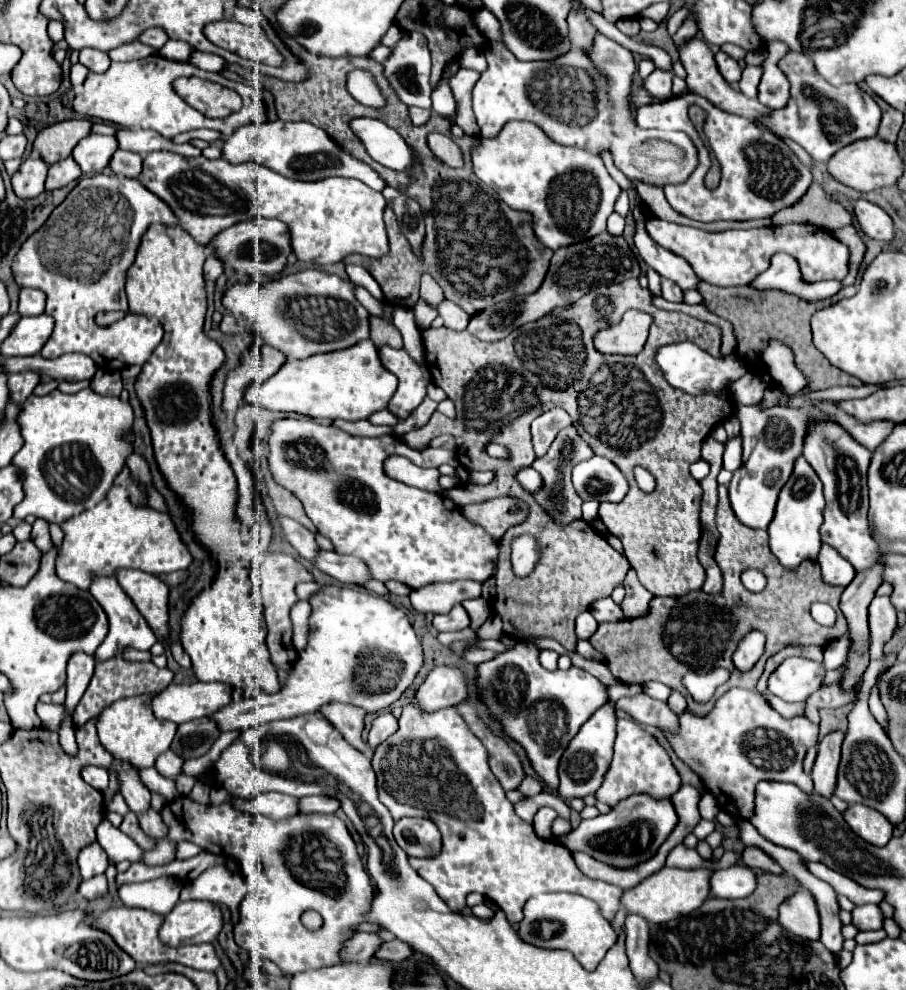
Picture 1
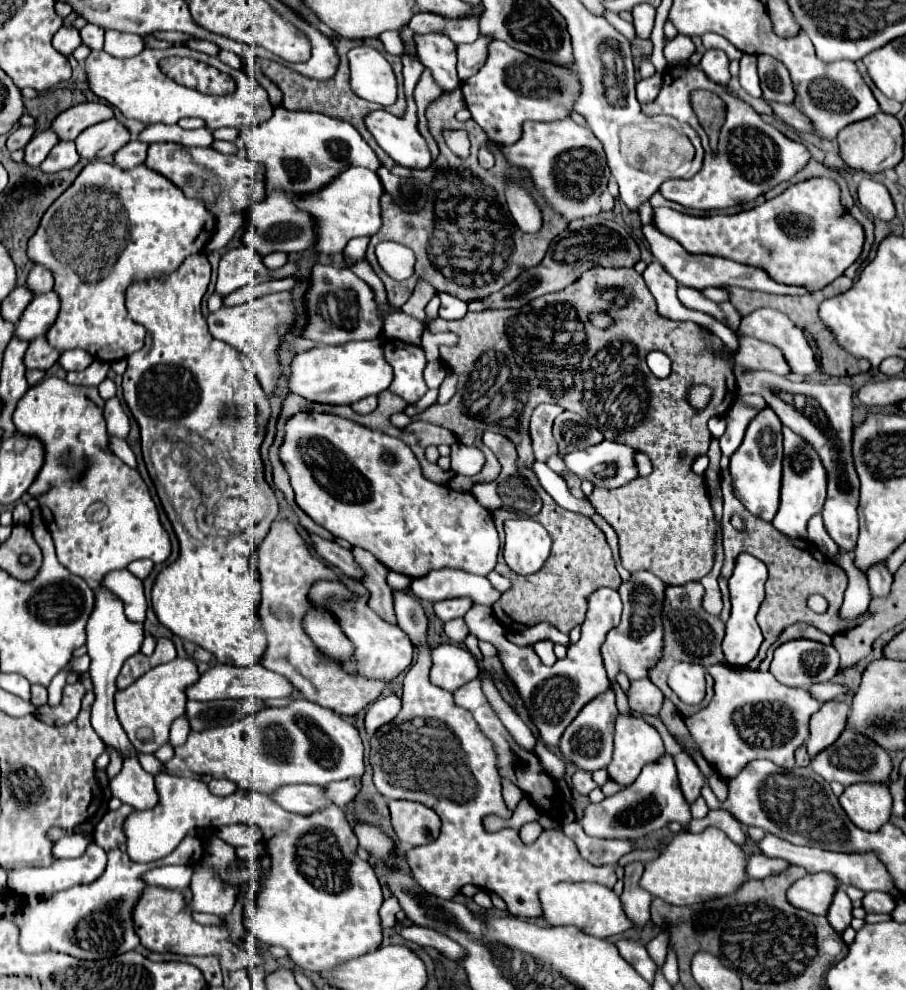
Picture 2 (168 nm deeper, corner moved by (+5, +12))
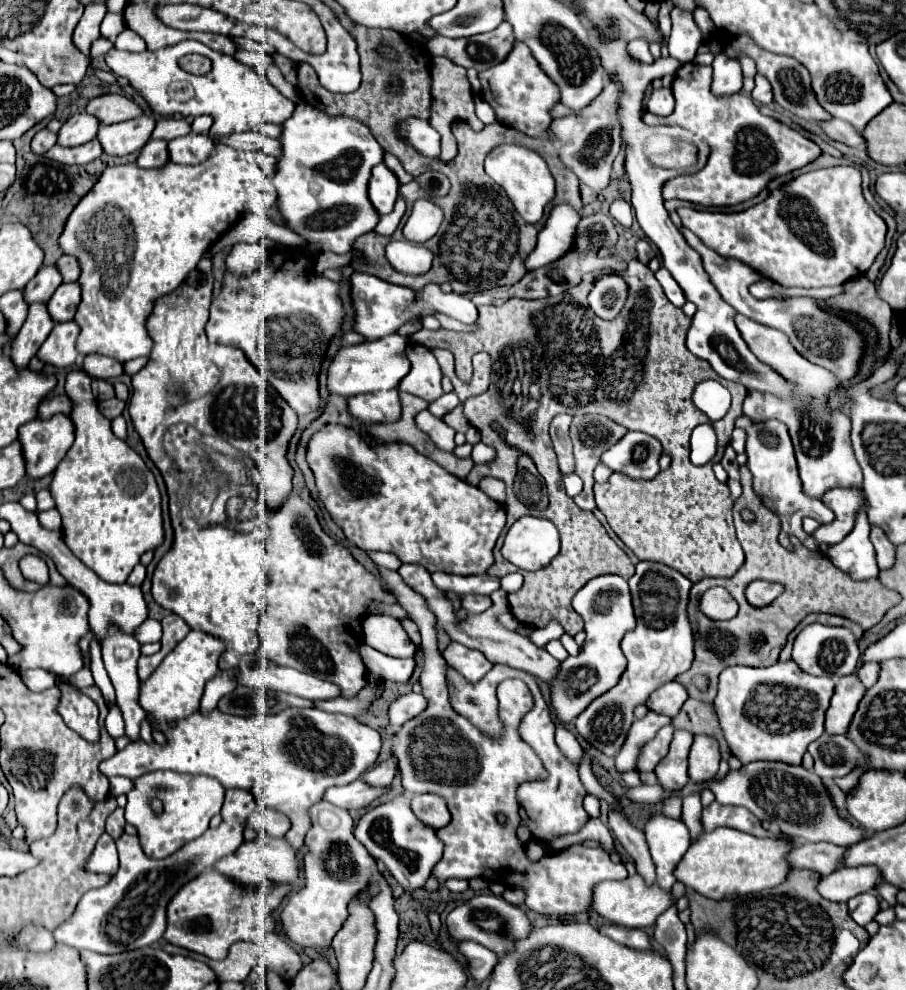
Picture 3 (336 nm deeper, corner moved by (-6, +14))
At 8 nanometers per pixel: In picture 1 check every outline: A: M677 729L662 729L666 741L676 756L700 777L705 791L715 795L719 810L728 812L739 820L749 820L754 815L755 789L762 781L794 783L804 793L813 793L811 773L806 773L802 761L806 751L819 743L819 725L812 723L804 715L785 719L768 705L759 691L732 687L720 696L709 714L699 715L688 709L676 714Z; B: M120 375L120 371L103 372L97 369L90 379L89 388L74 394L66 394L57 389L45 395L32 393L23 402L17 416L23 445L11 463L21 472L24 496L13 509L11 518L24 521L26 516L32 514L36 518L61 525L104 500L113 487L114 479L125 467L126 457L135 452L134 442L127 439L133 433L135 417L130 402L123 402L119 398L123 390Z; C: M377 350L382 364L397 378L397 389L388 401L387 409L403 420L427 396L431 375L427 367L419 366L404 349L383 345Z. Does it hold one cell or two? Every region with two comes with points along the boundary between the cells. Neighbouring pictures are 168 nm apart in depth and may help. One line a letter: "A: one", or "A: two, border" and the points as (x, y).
A: one
B: two, border (89, 388), (97, 393), (116, 395), (118, 397)
C: one

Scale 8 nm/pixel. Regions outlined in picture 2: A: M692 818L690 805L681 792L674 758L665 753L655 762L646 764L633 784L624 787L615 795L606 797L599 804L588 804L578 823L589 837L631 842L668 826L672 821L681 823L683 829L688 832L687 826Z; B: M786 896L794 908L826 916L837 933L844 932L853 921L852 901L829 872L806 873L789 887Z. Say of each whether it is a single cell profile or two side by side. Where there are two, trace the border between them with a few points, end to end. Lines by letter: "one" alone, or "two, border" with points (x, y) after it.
A: one
B: two, border (840, 885), (833, 893), (825, 913), (826, 915)

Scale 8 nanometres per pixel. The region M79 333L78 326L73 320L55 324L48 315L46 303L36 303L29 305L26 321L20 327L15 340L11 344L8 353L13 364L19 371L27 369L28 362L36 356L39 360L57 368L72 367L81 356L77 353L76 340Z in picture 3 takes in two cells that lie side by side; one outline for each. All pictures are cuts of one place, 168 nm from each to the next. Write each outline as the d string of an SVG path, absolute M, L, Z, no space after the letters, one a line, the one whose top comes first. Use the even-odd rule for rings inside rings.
M46 303L29 305L26 321L14 337L15 340L8 353L19 371L27 369L28 362L36 356L38 349L48 338L54 326L55 323L48 315Z
M73 320L55 324L48 338L38 349L36 357L57 368L72 367L81 358L76 347L78 333L78 326Z

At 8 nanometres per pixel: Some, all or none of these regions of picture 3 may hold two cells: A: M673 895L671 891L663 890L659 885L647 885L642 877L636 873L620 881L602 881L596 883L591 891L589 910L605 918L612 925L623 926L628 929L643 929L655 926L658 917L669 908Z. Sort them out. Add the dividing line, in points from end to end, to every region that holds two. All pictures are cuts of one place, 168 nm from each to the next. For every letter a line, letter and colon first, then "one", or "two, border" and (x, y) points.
A: one

